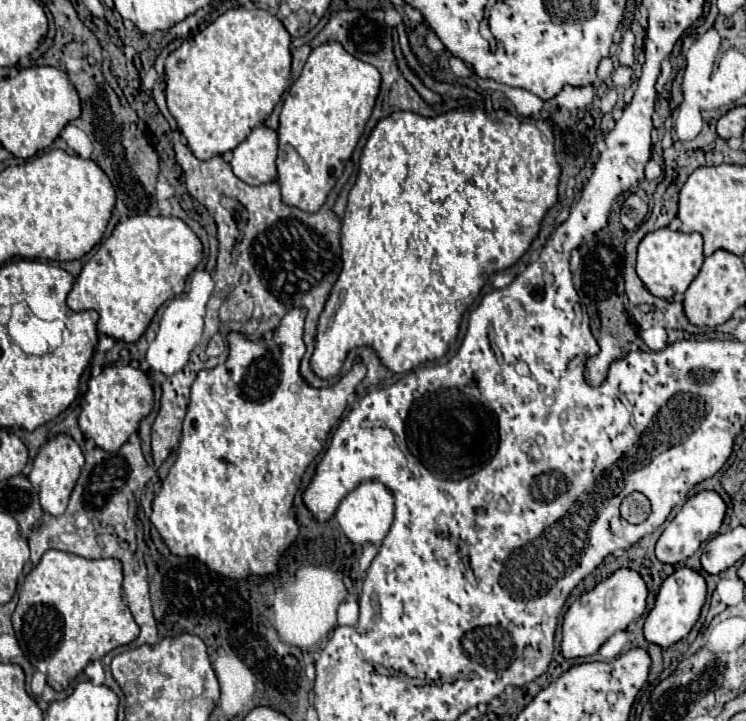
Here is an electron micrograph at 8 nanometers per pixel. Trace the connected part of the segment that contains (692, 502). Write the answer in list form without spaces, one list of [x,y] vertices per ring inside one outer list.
[[[700,491],[700,493],[692,495],[682,505],[678,515],[666,523],[666,529],[662,531],[662,535],[656,543],[656,557],[662,563],[672,563],[672,565],[682,563],[686,557],[694,555],[694,551],[702,545],[702,541],[706,541],[708,537],[718,533],[724,515],[726,515],[726,503],[716,491]]]

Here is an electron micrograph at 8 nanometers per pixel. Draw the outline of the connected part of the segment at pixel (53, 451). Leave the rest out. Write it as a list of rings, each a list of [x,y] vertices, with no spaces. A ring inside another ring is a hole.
[[[56,435],[52,437],[34,457],[32,461],[32,473],[28,475],[32,487],[38,491],[40,495],[40,505],[46,513],[58,517],[66,511],[66,505],[69,503],[70,493],[74,489],[74,483],[80,475],[80,469],[84,465],[84,455],[80,451],[80,447],[76,445],[76,441],[70,435]]]

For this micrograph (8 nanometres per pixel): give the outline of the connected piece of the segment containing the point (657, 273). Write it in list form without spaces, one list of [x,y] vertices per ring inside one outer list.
[[[668,227],[652,231],[646,235],[638,245],[638,261],[636,261],[636,273],[642,279],[644,287],[654,295],[662,299],[672,299],[674,295],[680,295],[688,289],[692,279],[698,275],[702,267],[704,255],[702,255],[702,237],[698,233],[680,233],[670,231]]]

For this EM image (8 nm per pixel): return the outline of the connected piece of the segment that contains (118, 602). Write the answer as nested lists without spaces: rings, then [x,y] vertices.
[[[54,549],[26,575],[12,625],[26,659],[46,675],[54,691],[64,691],[90,661],[138,637],[138,625],[122,603],[120,561],[84,559]]]

